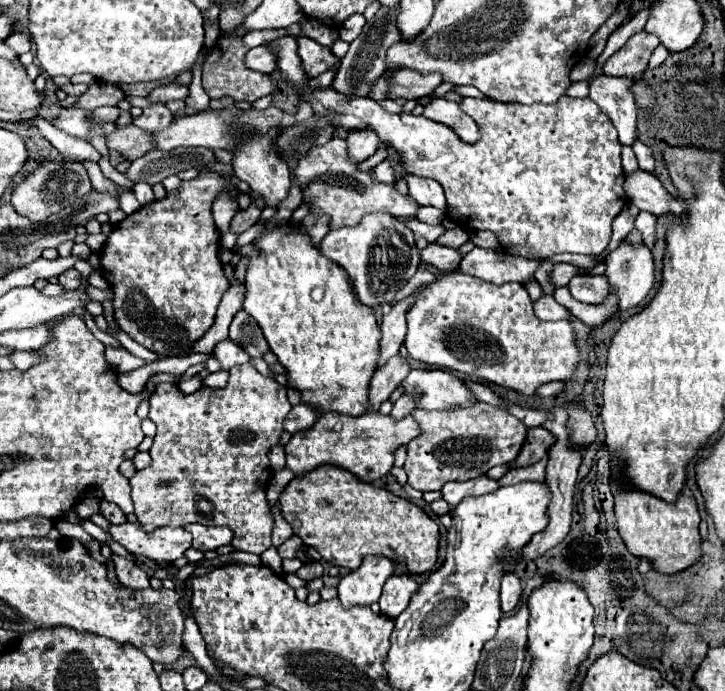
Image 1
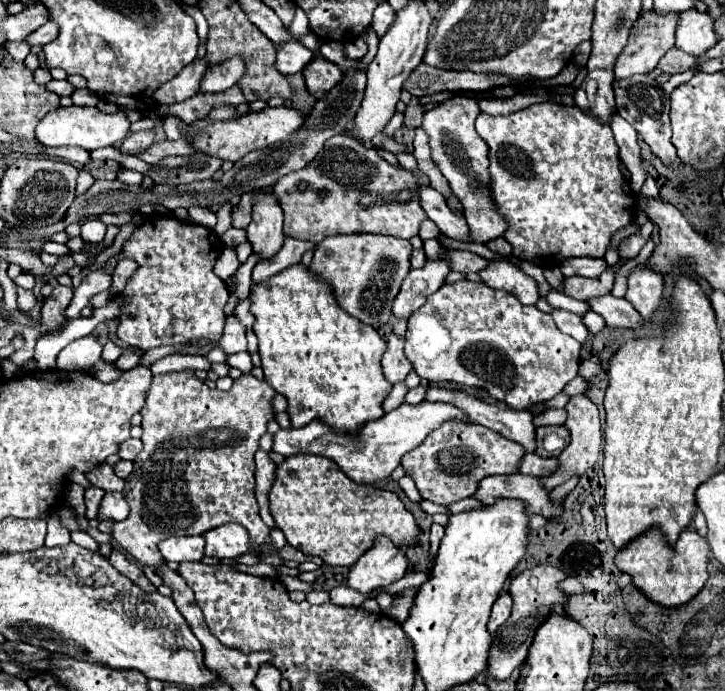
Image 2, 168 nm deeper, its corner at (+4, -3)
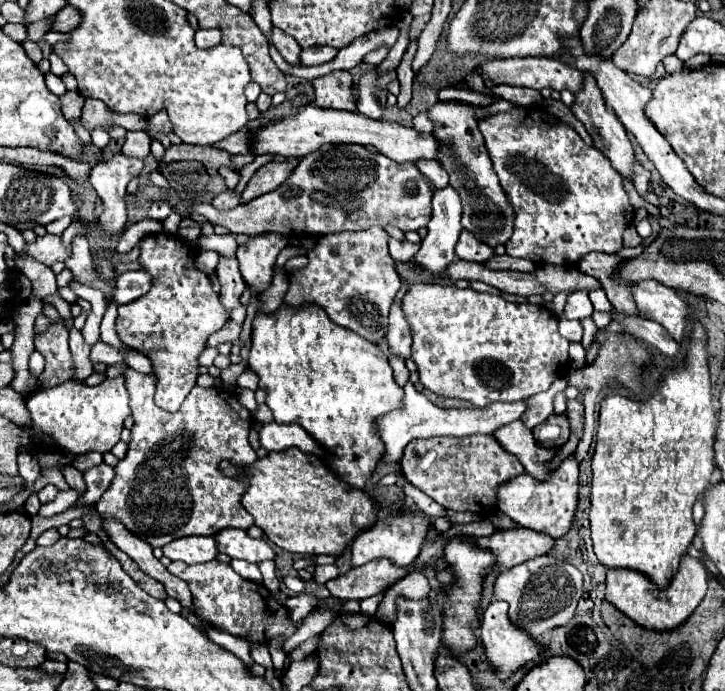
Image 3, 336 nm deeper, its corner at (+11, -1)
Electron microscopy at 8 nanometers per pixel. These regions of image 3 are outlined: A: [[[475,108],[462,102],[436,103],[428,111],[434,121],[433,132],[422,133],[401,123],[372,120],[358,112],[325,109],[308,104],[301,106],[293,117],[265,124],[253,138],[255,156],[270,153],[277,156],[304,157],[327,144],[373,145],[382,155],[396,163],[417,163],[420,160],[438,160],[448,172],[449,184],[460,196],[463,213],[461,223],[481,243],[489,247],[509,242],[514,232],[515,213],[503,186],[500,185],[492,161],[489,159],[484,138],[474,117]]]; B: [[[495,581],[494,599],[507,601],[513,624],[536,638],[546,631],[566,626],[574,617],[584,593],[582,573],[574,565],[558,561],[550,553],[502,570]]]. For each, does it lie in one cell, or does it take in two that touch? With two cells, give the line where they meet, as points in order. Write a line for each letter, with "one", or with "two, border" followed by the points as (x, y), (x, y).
A: two, border (433, 131), (433, 135), (440, 142), (437, 159)
B: one

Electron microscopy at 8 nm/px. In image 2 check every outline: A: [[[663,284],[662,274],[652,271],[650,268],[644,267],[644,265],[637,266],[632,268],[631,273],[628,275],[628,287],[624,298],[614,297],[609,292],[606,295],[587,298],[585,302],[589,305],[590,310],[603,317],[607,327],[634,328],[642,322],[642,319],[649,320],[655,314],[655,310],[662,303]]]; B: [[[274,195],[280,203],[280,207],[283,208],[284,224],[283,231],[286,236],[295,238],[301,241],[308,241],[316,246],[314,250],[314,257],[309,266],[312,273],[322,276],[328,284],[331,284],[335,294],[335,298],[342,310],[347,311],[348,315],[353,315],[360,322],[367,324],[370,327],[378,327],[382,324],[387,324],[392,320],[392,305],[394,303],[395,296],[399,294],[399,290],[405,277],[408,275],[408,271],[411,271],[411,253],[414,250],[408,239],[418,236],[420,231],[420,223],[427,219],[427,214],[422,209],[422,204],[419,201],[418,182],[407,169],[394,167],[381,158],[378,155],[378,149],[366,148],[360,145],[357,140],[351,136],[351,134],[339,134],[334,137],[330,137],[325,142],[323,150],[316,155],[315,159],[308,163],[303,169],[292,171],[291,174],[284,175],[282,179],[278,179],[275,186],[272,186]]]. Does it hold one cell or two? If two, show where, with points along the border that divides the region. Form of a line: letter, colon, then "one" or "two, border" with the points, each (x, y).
A: two, border (624, 297), (634, 308), (642, 318)
B: two, border (407, 240), (382, 233), (339, 233), (327, 235), (315, 245)

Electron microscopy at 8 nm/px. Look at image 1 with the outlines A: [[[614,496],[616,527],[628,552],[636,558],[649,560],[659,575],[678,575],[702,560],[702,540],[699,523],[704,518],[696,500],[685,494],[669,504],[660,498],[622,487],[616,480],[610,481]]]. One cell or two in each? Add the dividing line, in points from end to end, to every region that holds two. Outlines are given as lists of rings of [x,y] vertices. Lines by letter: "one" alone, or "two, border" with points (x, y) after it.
A: one

